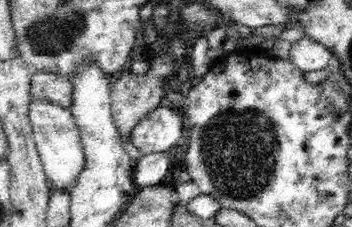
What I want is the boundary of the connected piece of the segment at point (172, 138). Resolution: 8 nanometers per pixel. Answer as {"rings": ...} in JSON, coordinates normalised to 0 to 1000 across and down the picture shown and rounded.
{"rings":[[[449,467],[375,564],[366,617],[401,683],[483,665],[517,608],[517,498],[491,471]]]}

